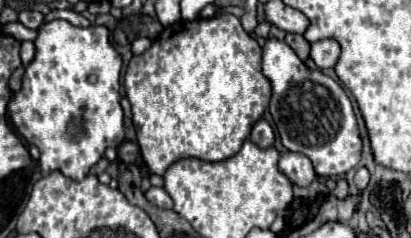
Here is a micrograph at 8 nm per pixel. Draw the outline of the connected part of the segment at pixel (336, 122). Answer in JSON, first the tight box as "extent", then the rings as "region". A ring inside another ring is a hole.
{"extent":[263,38,363,178],"region":[[[269,38],[263,48],[263,76],[269,78],[273,88],[269,112],[287,150],[305,154],[323,178],[339,178],[357,166],[363,142],[353,104],[341,84],[321,70],[307,68],[285,42],[275,38]]]}

